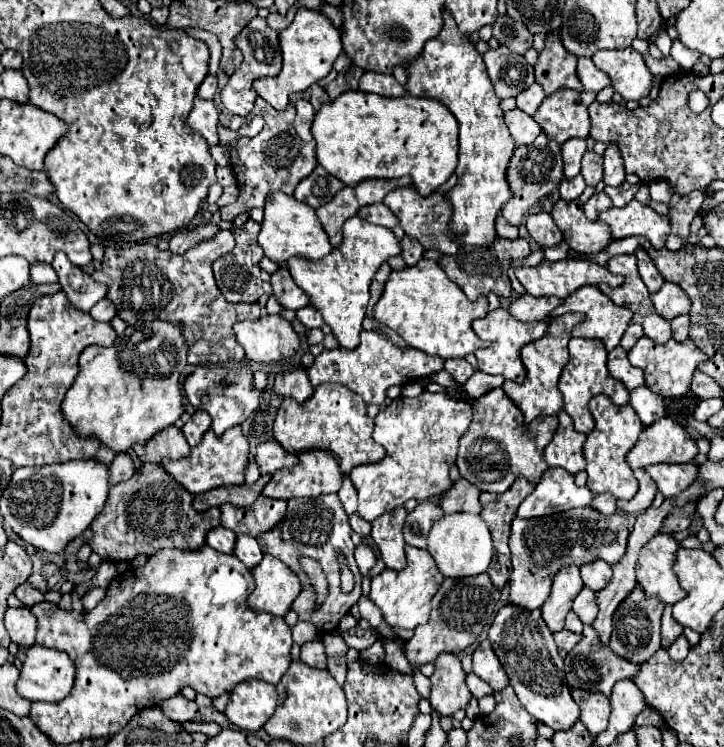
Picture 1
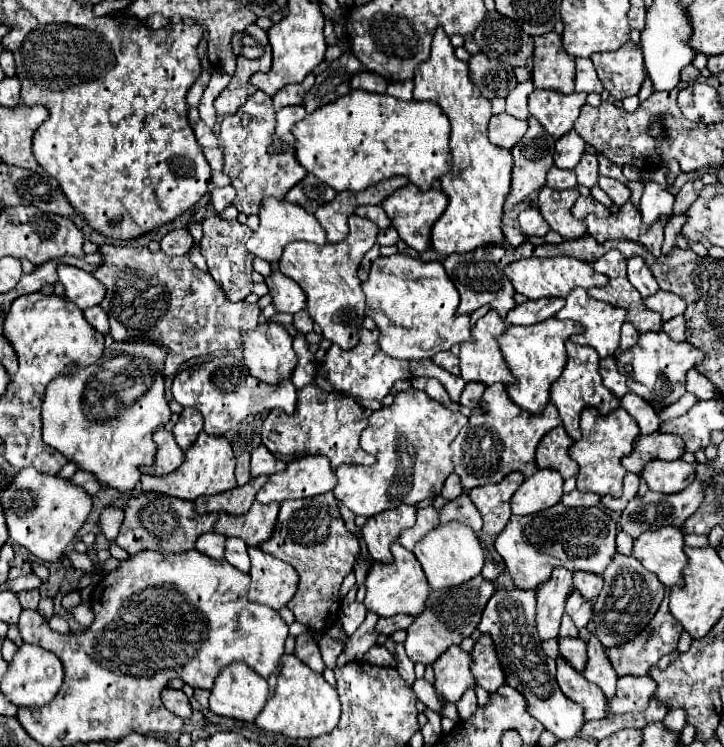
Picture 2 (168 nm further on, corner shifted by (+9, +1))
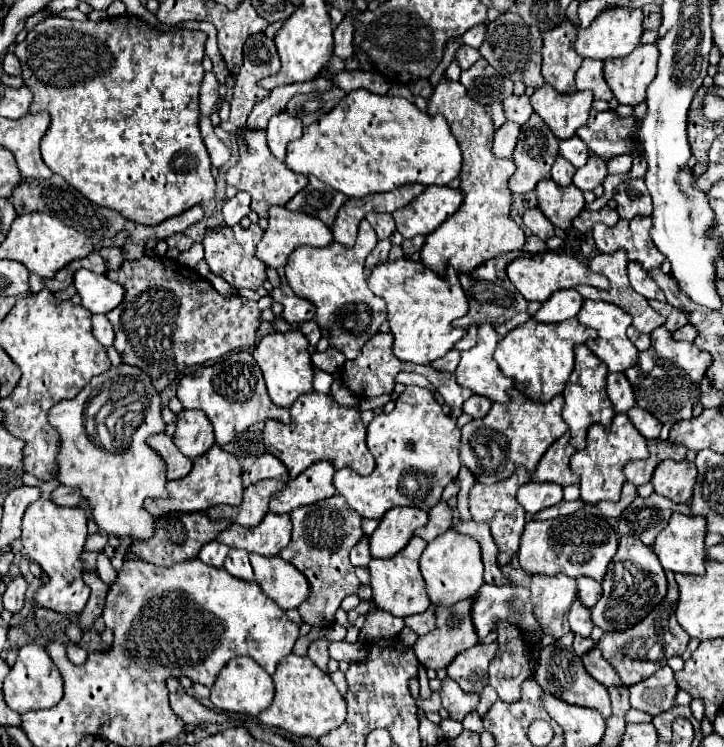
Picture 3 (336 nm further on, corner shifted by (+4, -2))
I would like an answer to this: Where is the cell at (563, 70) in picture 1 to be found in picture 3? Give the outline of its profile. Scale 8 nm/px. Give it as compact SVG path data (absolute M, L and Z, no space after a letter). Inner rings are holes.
M566 18L560 26L542 34L542 76L558 92L576 92L574 74L582 64L582 56L574 50L576 26Z

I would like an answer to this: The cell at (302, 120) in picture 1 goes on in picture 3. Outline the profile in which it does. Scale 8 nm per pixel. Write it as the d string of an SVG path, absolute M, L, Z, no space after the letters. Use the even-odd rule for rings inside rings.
M280 112L270 118L268 128L266 128L266 138L268 138L270 152L278 160L286 158L286 146L292 140L298 140L300 136L302 136L302 124L298 118L290 116L286 112Z

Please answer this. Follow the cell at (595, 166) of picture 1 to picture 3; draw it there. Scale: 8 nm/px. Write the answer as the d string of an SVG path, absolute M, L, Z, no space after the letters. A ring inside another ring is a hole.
M590 154L588 162L576 170L572 182L576 188L586 192L586 190L594 190L596 186L600 186L606 176L608 176L608 162L596 154Z

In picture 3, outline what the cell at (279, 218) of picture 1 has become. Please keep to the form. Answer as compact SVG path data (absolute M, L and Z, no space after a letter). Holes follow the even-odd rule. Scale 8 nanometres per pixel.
M272 206L270 218L268 218L268 228L266 228L260 244L256 246L256 256L266 266L282 268L286 264L288 254L294 252L298 246L308 244L308 246L314 246L314 248L322 248L322 246L328 246L332 240L334 240L332 230L324 222L320 222L320 220L316 220L316 218L304 214L304 212L290 212L284 206Z

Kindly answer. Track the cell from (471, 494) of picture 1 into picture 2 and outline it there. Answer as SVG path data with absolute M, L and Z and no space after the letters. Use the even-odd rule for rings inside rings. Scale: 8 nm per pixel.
M461 493L457 499L453 501L447 501L441 511L441 523L447 523L447 521L461 521L465 525L469 525L475 533L481 533L481 515L477 511L477 507L471 503L469 495L467 493Z

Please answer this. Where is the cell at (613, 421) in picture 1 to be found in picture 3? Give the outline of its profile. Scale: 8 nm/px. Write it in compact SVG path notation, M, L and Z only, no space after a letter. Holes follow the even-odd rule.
M616 414L612 420L610 430L602 430L600 426L592 426L588 430L586 438L586 448L576 452L570 458L570 468L574 474L580 476L580 492L582 500L588 504L596 504L600 500L620 500L622 486L626 482L622 468L632 462L632 460L642 460L648 458L648 448L646 448L646 438L632 426L626 414Z

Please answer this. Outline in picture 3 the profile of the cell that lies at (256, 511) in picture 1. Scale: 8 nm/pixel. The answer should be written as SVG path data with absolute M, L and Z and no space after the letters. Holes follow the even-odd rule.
M268 512L256 528L244 528L240 524L232 524L216 540L230 548L242 548L246 552L256 552L262 556L278 556L280 550L288 546L290 532L292 522L288 514Z

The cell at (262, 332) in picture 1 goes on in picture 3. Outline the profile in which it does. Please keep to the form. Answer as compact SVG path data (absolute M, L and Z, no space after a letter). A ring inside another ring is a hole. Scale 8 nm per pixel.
M290 330L286 334L272 332L272 334L264 336L260 340L260 344L256 346L256 350L252 352L256 364L260 366L260 370L264 374L268 394L270 394L272 402L280 408L290 408L298 396L314 392L314 388L312 388L314 370L312 370L312 362L310 362L308 346L310 344L300 330Z

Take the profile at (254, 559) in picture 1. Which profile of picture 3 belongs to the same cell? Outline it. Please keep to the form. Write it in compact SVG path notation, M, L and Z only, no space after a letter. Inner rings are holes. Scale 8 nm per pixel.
M232 548L226 562L224 562L224 570L234 576L234 578L240 578L240 580L246 580L246 582L252 582L254 580L254 572L252 572L252 566L248 562L248 552L246 550L236 550Z

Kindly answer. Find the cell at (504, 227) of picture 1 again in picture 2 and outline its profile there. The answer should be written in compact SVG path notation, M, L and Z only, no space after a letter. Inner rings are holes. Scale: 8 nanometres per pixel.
M503 227L503 235L505 235L505 243L509 243L513 247L517 247L517 245L521 245L525 241L523 233L517 231L517 229L513 229L513 227Z

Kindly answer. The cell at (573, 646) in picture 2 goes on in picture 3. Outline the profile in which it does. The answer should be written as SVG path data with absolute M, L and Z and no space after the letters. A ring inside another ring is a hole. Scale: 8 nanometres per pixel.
M594 648L590 654L586 654L582 658L582 662L584 662L588 674L592 678L596 678L600 684L604 684L606 688L612 688L612 686L620 688L620 686L624 686L624 682L620 682L620 676L616 674L616 670L612 670L612 666L602 658L598 648Z

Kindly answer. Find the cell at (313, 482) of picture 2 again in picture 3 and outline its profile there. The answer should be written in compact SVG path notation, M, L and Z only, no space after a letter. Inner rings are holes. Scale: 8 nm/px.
M316 462L298 478L288 482L288 490L284 488L270 500L270 512L274 514L290 514L294 508L308 506L330 498L336 494L332 484L334 466L330 462Z

